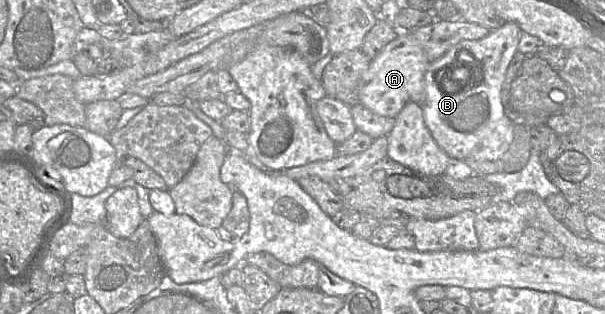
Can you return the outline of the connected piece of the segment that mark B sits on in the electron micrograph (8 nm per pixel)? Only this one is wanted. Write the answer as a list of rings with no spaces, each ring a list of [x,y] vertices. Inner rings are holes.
[[[506,22],[502,27],[478,40],[463,40],[451,46],[441,57],[431,61],[424,74],[425,98],[422,103],[425,124],[438,146],[457,160],[476,159],[495,161],[508,150],[512,138],[512,122],[505,114],[501,102],[501,89],[509,63],[518,51],[521,29],[515,22]],[[464,65],[471,76],[466,84],[453,85],[450,80],[454,71]]]

